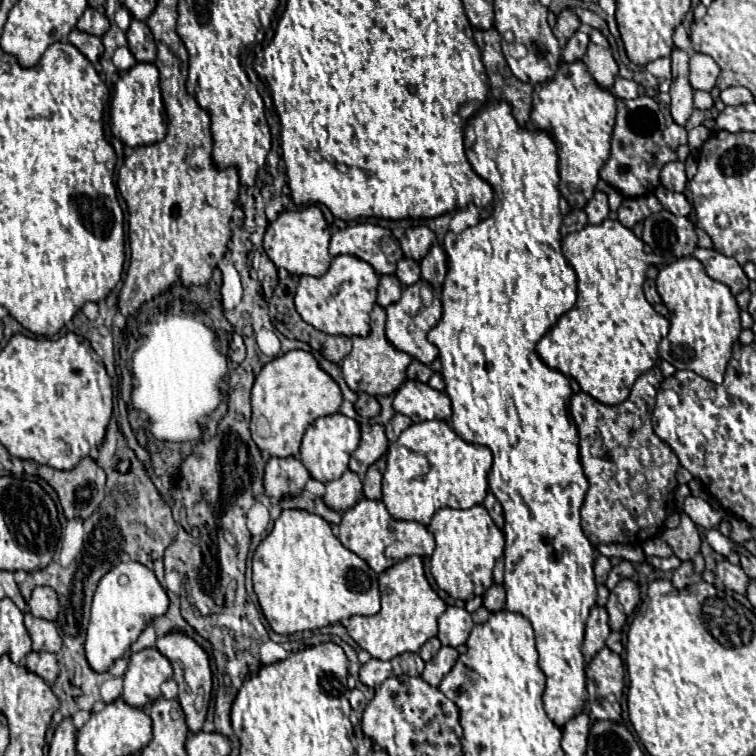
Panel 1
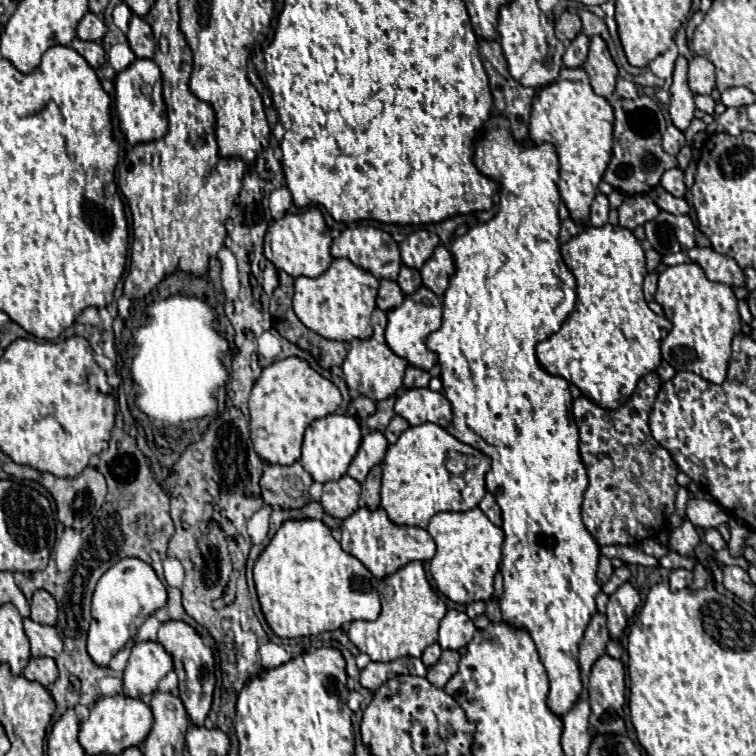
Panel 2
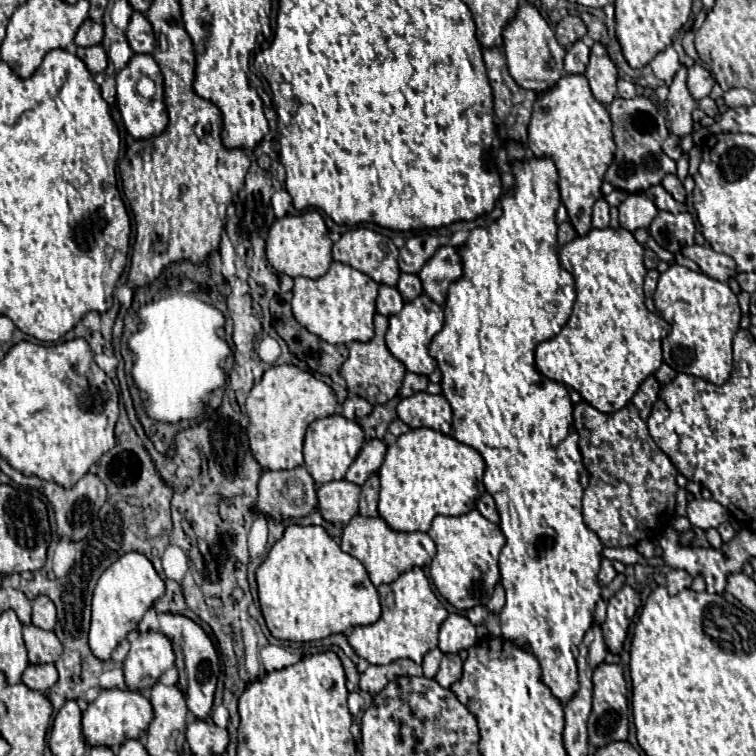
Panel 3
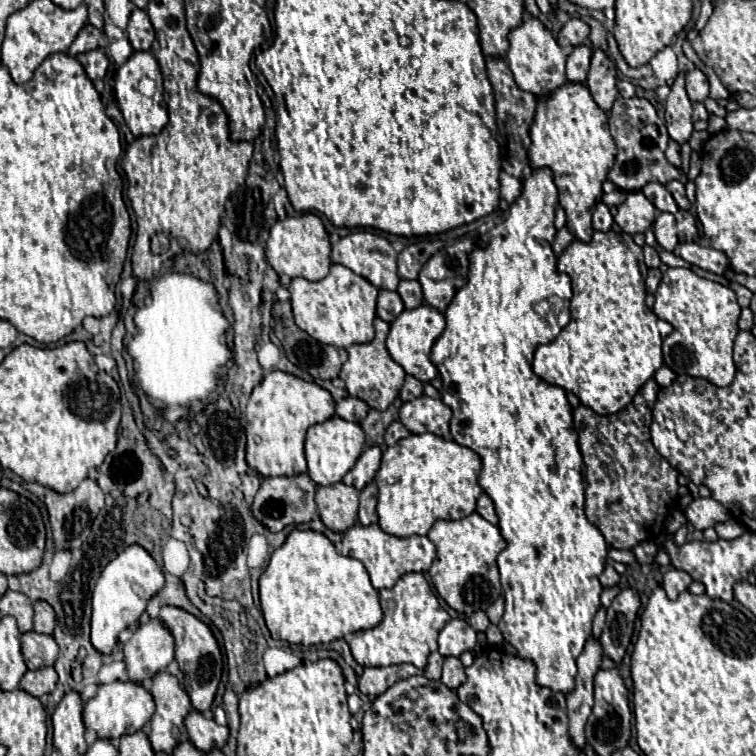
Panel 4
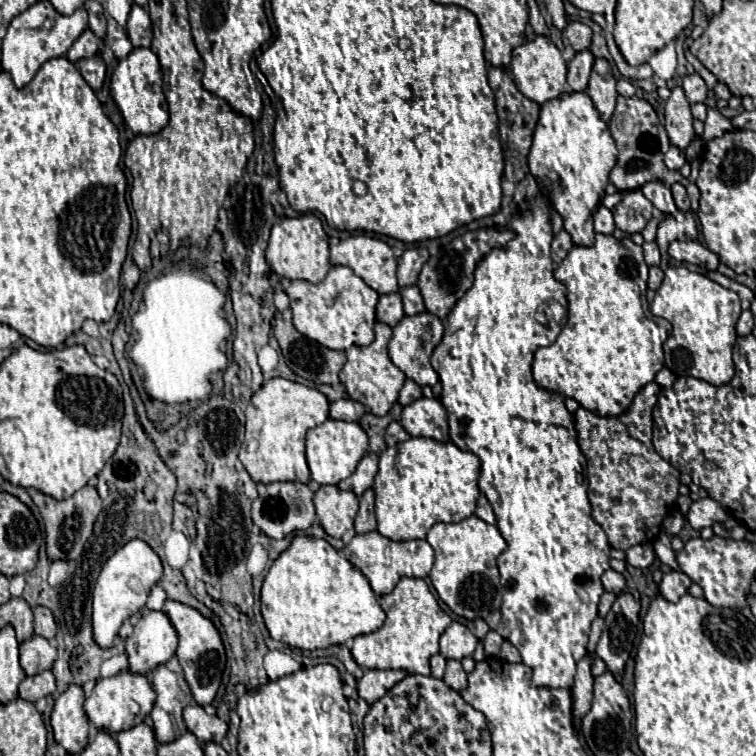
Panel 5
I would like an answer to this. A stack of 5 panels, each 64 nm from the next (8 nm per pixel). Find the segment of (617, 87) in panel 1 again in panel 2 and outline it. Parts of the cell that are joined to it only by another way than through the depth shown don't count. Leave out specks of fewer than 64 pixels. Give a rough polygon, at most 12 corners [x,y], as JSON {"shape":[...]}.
{"shape":[[624,78],[616,80],[620,98],[638,98],[636,86]]}

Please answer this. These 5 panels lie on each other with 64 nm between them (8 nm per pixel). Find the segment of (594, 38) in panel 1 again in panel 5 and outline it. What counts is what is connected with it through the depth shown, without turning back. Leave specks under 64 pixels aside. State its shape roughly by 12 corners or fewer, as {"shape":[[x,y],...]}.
{"shape":[[596,58],[586,92],[610,120],[618,92],[608,60]]}

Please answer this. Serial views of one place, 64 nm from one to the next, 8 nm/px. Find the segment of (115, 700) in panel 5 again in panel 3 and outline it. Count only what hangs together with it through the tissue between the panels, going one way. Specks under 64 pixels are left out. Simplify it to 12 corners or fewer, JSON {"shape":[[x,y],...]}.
{"shape":[[100,690],[82,716],[88,746],[118,748],[152,722],[150,700]]}

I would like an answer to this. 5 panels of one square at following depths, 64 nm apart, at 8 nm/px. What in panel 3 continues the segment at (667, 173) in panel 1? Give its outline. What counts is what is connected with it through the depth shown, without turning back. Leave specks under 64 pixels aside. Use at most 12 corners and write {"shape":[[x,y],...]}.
{"shape":[[676,174],[664,176],[662,186],[674,200],[684,202],[686,192]]}

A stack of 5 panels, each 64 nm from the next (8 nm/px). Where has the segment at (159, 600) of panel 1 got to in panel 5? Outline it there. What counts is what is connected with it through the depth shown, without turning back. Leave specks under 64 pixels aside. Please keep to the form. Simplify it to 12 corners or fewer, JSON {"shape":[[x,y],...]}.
{"shape":[[130,540],[94,586],[94,642],[110,648],[162,578],[162,562]]}

